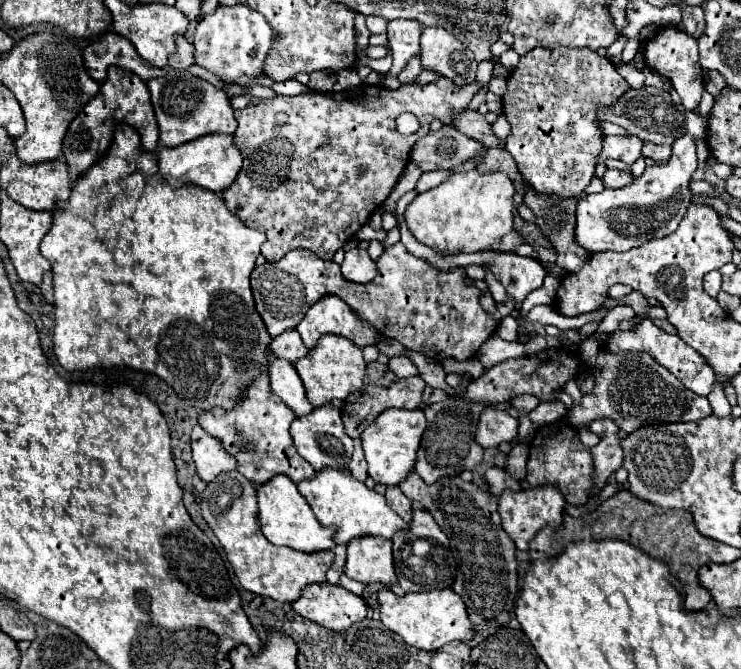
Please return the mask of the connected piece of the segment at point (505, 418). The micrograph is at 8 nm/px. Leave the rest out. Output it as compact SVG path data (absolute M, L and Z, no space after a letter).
M485 408L479 418L475 440L483 448L495 448L501 442L511 442L517 436L517 428L519 428L517 418L497 408Z

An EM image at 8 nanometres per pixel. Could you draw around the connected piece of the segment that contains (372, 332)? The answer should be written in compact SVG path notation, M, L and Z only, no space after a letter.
M333 294L323 296L307 310L305 318L297 326L297 332L301 334L307 348L313 348L323 334L349 338L361 348L377 344L381 340L381 334L369 322L365 322L363 326L361 318L341 298Z

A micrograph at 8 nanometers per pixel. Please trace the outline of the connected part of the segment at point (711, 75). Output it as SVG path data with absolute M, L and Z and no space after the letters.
M707 72L705 74L705 86L707 86L707 92L709 94L719 96L723 92L723 88L725 88L725 80L717 72Z

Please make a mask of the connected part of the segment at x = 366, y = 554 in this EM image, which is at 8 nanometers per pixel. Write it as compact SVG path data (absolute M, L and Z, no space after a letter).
M357 538L357 542L349 542L345 574L363 584L379 582L387 588L393 586L397 574L393 568L391 540Z

